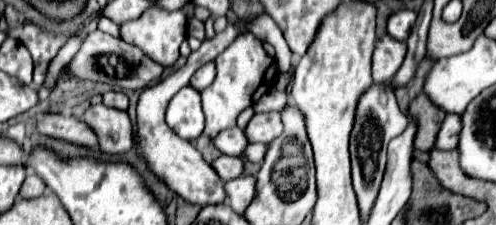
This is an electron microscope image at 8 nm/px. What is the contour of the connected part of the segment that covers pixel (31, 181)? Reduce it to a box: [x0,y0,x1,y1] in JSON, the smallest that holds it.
[19,170,47,198]

